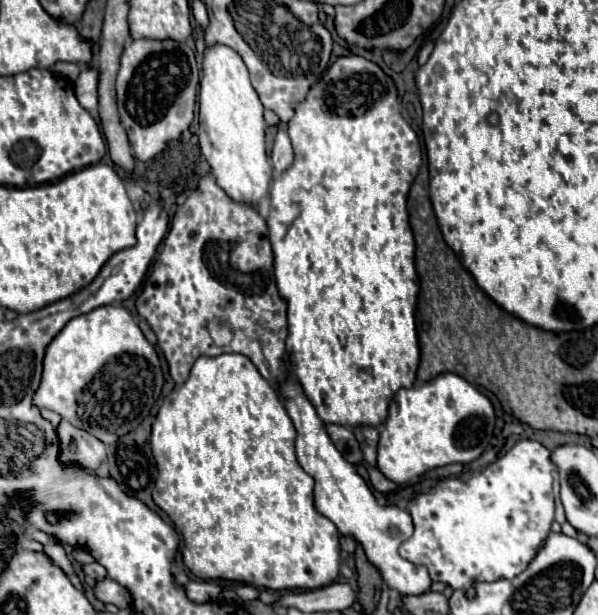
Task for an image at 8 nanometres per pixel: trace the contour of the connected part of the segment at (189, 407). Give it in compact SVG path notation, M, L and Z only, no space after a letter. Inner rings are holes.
M221 354L215 358L199 358L191 368L191 376L185 384L175 388L161 404L159 414L153 422L151 432L151 446L153 458L157 462L157 482L153 490L155 504L171 518L175 528L183 536L183 564L189 572L201 580L231 580L249 584L255 588L269 588L269 590L315 590L321 586L331 584L339 574L339 530L315 510L315 496L313 496L313 478L305 474L301 464L295 456L295 438L297 432L293 430L293 422L289 422L289 414L285 414L285 406L277 392L269 386L269 382L257 372L253 362L241 354Z

